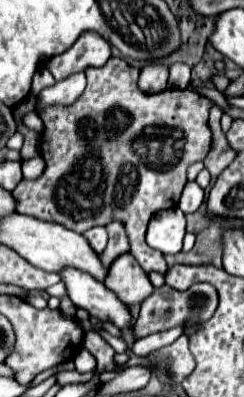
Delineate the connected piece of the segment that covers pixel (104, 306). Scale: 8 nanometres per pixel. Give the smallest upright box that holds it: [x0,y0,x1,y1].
[61,270,133,330]

